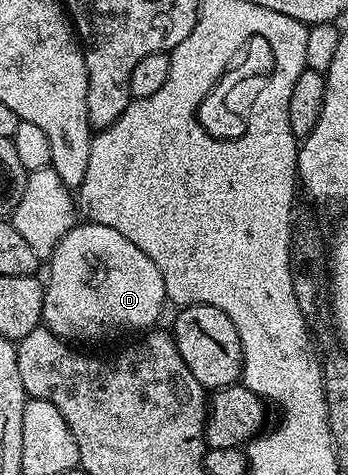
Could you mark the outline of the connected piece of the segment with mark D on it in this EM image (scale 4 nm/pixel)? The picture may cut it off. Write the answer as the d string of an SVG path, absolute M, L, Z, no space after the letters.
M81 221L74 225L59 241L52 255L48 256L49 279L45 283L45 300L41 318L44 326L55 332L60 339L77 341L73 339L97 339L108 331L137 331L145 333L158 326L157 318L161 310L167 307L165 286L155 261L131 245L123 233L118 233L107 225Z

